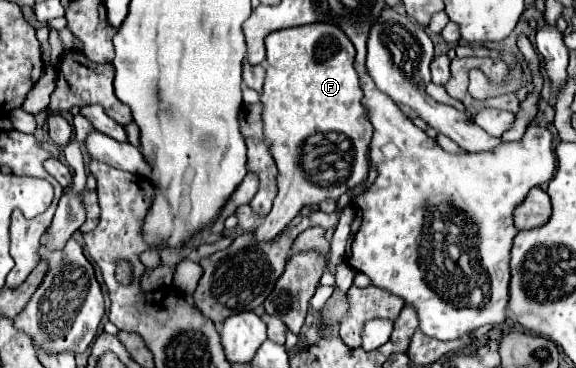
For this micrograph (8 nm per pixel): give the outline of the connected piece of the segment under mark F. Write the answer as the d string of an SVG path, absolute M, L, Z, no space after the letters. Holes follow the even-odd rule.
M311 23L305 27L291 27L271 33L265 39L267 47L267 77L265 87L261 95L263 103L263 123L265 123L265 135L271 143L271 153L275 157L277 169L279 169L279 193L275 197L273 209L267 213L263 223L253 231L255 241L271 241L283 229L293 221L295 215L299 215L301 207L311 203L321 203L323 199L339 199L349 189L357 187L369 171L365 151L371 143L373 125L369 121L369 111L365 111L363 105L363 91L359 85L359 75L353 67L355 61L355 47L351 39L337 27L329 23ZM309 151L337 151L337 179L333 183L327 183L327 187L313 183L305 169L305 155L311 155Z

